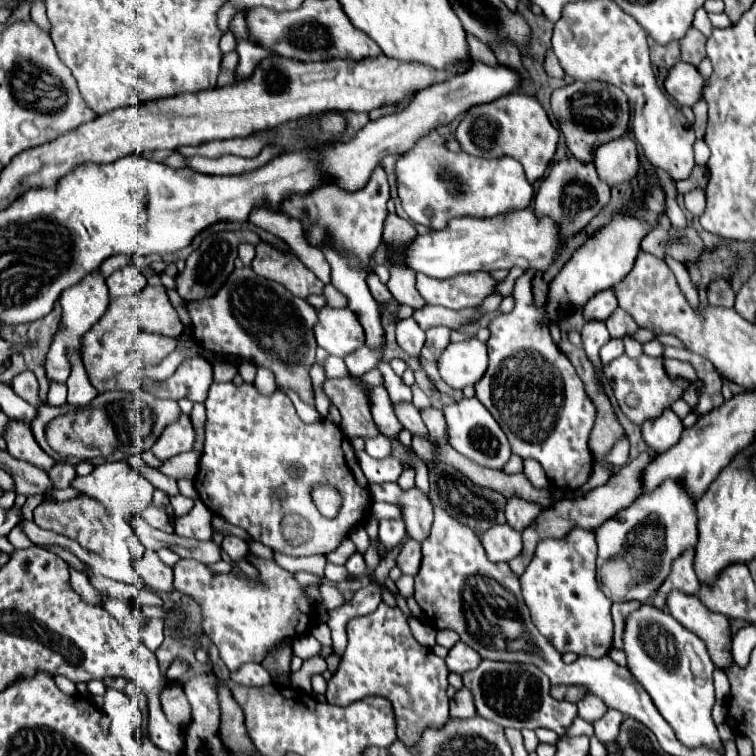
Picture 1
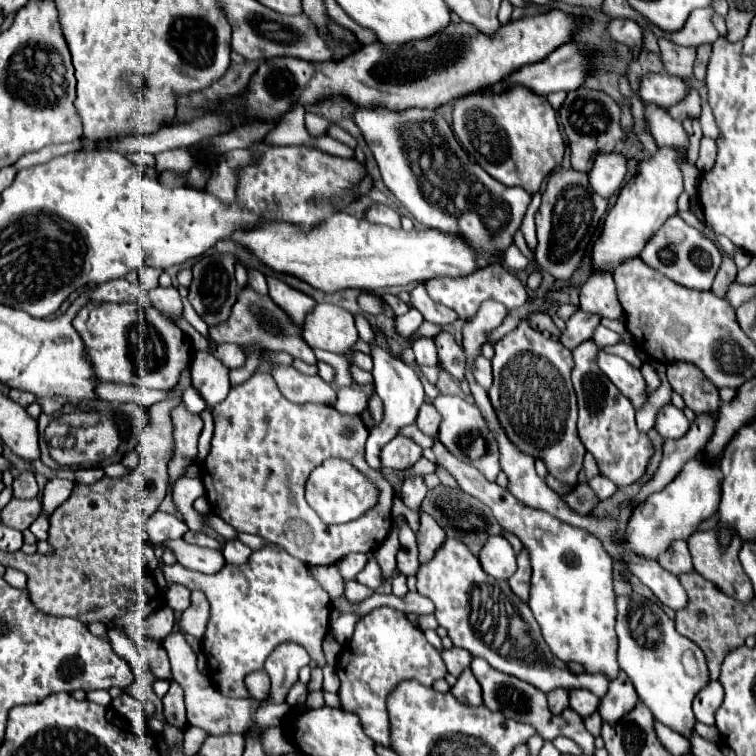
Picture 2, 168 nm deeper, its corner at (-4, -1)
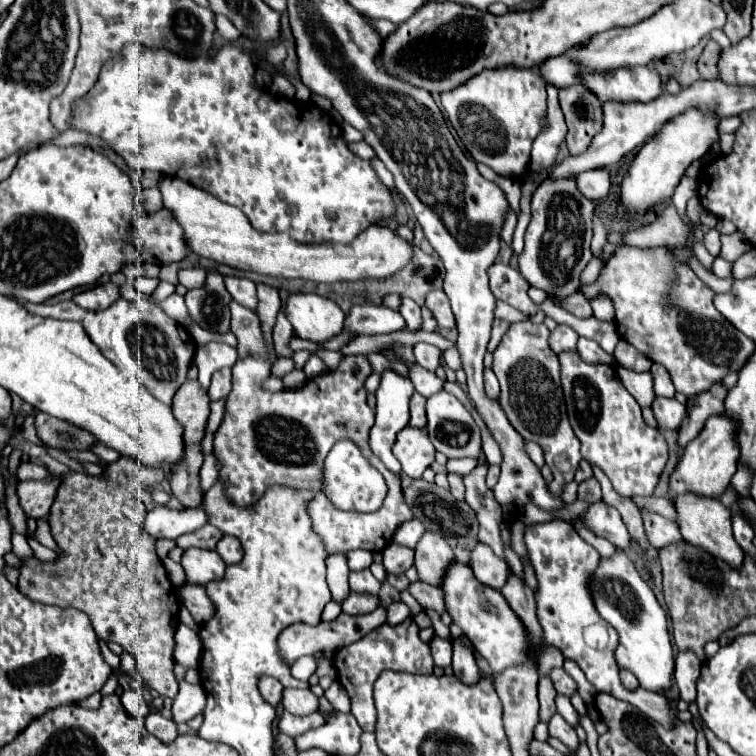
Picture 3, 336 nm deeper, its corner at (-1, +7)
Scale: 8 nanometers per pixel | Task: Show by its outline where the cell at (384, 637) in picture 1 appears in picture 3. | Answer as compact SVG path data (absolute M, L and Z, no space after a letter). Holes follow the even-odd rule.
M407 618L407 620L403 620L397 626L391 626L391 624L385 622L377 630L371 630L361 640L353 642L351 646L345 646L345 648L337 650L335 656L333 656L333 666L337 668L337 680L339 680L339 684L347 690L347 694L351 698L351 712L357 718L359 726L365 732L373 732L375 724L377 724L377 710L375 710L375 702L373 702L373 684L379 678L379 674L385 668L389 668L389 670L405 670L405 672L413 672L413 674L431 674L435 664L433 664L433 656L431 656L429 644L419 638L419 626L411 618Z

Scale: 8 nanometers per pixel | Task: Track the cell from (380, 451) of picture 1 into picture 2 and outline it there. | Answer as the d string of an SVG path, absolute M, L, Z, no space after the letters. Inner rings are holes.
M396 436L382 450L382 466L392 470L408 470L422 458L422 448L406 436Z

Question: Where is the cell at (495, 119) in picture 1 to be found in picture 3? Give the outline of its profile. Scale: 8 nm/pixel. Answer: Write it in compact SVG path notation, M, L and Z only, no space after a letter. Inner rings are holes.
M507 66L505 70L483 70L477 78L465 82L465 86L457 86L457 90L449 94L441 94L441 104L447 112L449 122L457 130L469 154L475 162L483 162L495 174L505 178L523 178L529 170L529 154L533 140L545 128L545 110L547 110L547 94L545 80L533 70L517 70L515 66Z

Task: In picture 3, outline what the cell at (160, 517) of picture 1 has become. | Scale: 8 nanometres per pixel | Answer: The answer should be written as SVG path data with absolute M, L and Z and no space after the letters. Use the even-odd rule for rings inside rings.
M203 504L197 508L183 508L183 510L157 506L151 512L147 512L145 528L153 538L175 540L185 532L199 530L201 526L207 524L207 520L209 520L209 514Z

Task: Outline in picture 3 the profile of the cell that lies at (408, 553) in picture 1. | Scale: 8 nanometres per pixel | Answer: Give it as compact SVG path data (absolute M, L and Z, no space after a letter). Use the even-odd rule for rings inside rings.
M389 544L383 550L383 564L389 574L403 574L413 566L413 550L399 544Z

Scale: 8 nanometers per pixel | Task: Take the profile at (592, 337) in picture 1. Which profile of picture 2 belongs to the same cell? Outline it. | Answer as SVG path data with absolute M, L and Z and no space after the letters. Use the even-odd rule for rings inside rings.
M588 340L574 348L572 354L572 384L578 398L578 436L584 448L594 456L602 476L612 480L616 486L630 486L644 476L648 462L654 456L654 446L650 438L636 428L636 410L632 402L628 402L628 398L624 398L624 394L620 394L620 390L596 366L598 346Z

